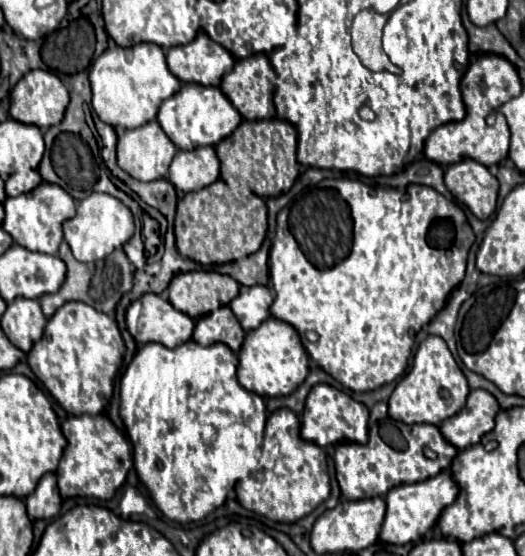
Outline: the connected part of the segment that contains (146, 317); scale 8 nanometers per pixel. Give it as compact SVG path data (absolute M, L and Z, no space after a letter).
M147 293L129 306L126 325L131 336L141 345L157 341L175 347L191 339L195 321L177 311L167 299Z

